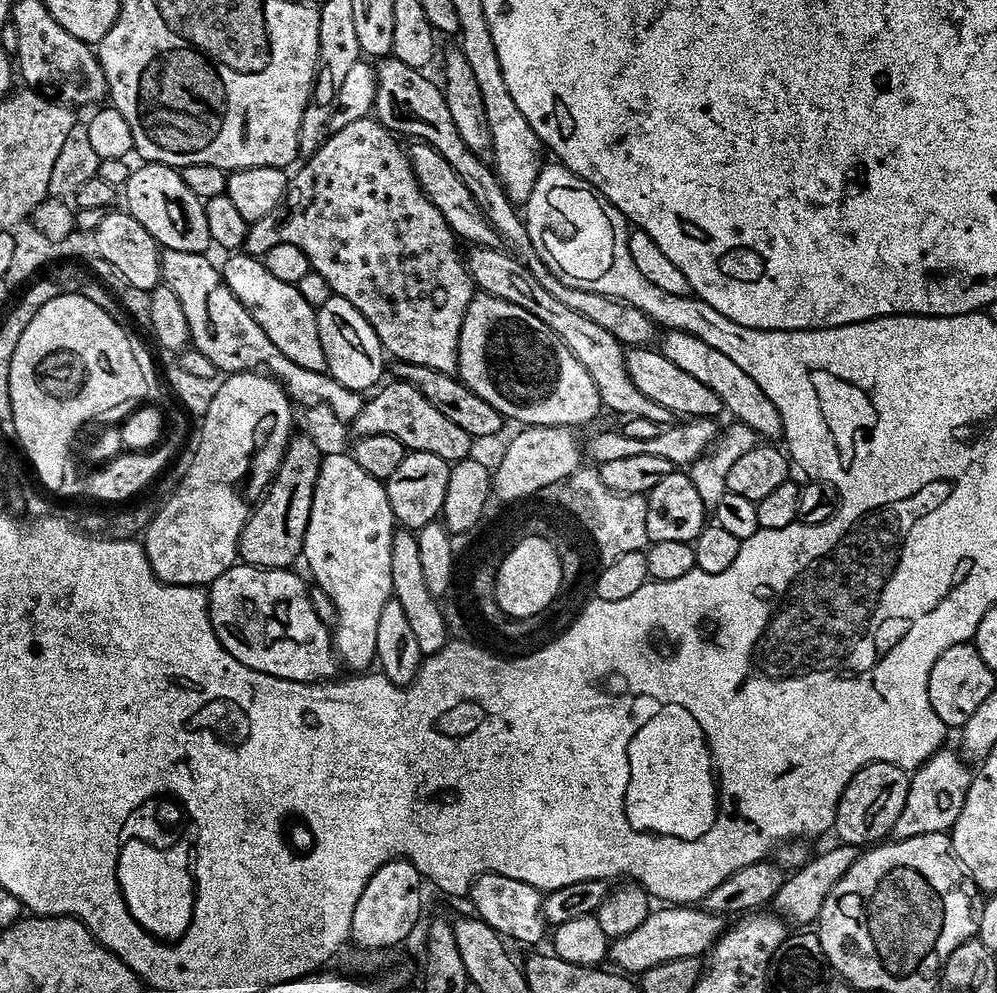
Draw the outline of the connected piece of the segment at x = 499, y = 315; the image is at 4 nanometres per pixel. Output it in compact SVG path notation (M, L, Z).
M477 291L473 295L472 301L466 306L456 366L459 379L463 380L466 387L474 390L474 394L478 394L478 398L490 402L490 406L494 406L494 410L498 410L509 421L517 420L517 425L520 426L535 426L537 424L577 426L576 424L590 423L599 412L602 412L602 405L598 398L598 386L594 386L594 378L590 378L590 374L586 374L586 366L582 366L582 362L578 362L578 358L574 358L574 354L570 354L570 350L564 345L562 338L558 338L558 334L554 334L554 330L550 330L550 326L546 326L546 322L542 322L542 318L534 318L534 314L530 314L530 310L522 310L522 306L514 306L514 302L494 298L482 291Z

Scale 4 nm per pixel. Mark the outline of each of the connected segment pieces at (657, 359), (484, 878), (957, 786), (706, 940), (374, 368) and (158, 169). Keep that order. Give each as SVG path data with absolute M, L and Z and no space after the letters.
M629 347L624 361L626 370L630 374L630 382L634 382L634 386L638 386L638 390L642 390L642 394L646 394L646 398L658 402L658 406L666 406L666 410L670 410L677 417L716 418L724 412L722 398L718 398L718 394L714 394L714 390L710 390L710 386L698 382L698 378L692 377L691 374L685 374L678 366L674 366L674 362L670 362L670 358L666 358L664 353L655 347Z
M487 872L473 880L470 889L471 900L471 911L482 922L486 922L486 926L499 932L501 937L509 941L517 940L520 944L536 944L543 936L545 939L544 896L540 889L526 882L518 882L518 878L506 878L502 874Z
M938 751L921 768L911 773L906 806L902 814L898 814L898 822L894 822L891 830L895 839L905 840L918 834L948 832L952 829L958 813L962 810L962 802L966 802L966 790L972 781L969 765L955 751L953 752Z
M660 906L660 909L649 911L646 922L642 926L630 930L630 934L615 937L610 944L610 960L621 973L639 974L650 970L650 966L662 966L662 962L674 962L674 958L703 957L716 943L716 939L724 933L725 917L714 912L707 912L703 906Z
M333 294L322 307L316 309L316 321L318 338L322 338L322 350L326 350L329 376L342 382L342 386L361 394L375 389L385 379L386 353L382 342L374 326L370 326L370 322L366 322L364 315L350 306L346 298Z
M147 162L133 167L128 173L128 181L122 189L122 204L126 211L138 220L156 239L161 249L186 250L207 253L213 243L207 226L205 201L196 197L194 190L186 186L183 175L177 169L165 164Z

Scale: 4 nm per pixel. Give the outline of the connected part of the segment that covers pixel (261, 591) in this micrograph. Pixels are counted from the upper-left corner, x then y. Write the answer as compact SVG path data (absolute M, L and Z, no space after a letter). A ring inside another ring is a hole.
M237 562L230 570L221 574L207 589L208 613L218 634L218 642L238 662L278 678L310 684L324 682L337 675L338 657L332 646L332 632L329 625L318 618L308 597L308 588L296 570L287 568L255 568L252 564Z

